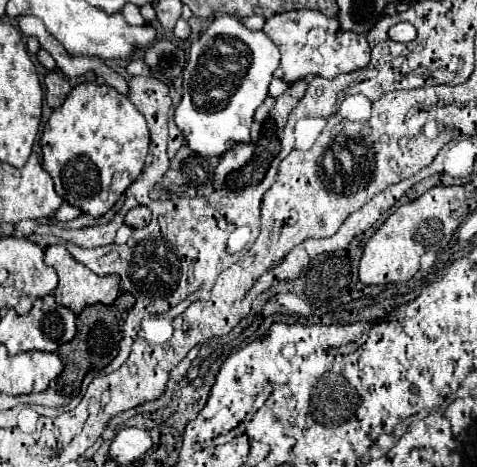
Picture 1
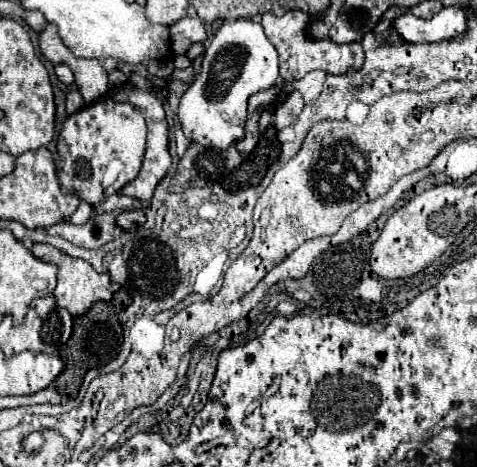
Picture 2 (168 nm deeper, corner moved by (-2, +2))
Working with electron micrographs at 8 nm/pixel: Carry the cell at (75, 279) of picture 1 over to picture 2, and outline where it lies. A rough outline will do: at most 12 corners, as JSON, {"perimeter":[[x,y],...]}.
{"perimeter":[[34,243],[36,259],[56,263],[58,307],[72,317],[112,299],[108,273],[56,247]]}

